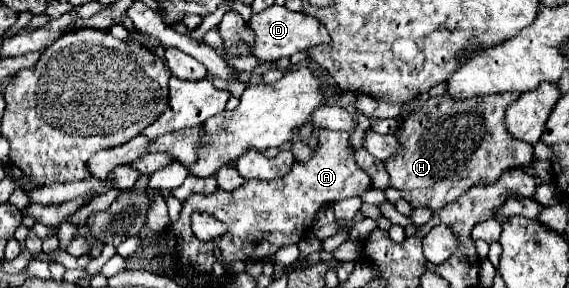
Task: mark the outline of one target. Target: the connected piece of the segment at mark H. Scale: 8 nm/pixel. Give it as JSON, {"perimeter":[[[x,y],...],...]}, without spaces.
{"perimeter":[[[504,92],[504,94],[488,94],[488,96],[474,96],[472,100],[452,100],[448,94],[428,98],[420,112],[406,114],[400,120],[400,126],[396,128],[394,136],[400,142],[400,152],[384,160],[384,166],[390,176],[390,186],[402,192],[402,198],[412,208],[430,208],[440,210],[446,204],[458,200],[472,184],[492,184],[500,178],[502,172],[510,168],[518,168],[522,164],[528,164],[532,160],[532,146],[524,142],[510,140],[506,128],[504,128],[504,112],[506,108],[516,102],[520,92]]]}

